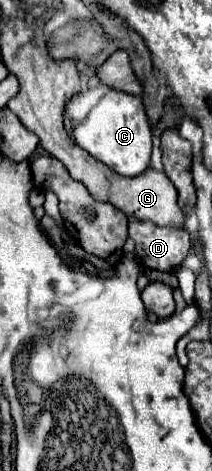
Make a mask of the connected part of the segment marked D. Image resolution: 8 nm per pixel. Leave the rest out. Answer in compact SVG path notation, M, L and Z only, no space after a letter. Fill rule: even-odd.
M131 221L129 237L135 241L137 263L159 271L177 269L191 247L191 239L185 229L157 227L149 221Z

